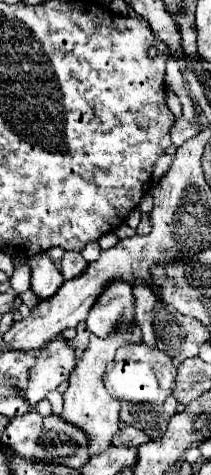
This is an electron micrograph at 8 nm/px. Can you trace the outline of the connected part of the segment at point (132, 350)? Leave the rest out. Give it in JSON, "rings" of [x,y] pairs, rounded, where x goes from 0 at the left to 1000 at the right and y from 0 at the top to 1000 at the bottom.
{"rings":[[[649,724],[649,728],[564,733],[545,758],[526,762],[526,775],[507,775],[507,792],[488,792],[488,804],[517,829],[564,842],[773,851],[782,838],[829,817],[829,787],[839,787],[839,775],[782,741],[744,733],[706,733],[687,724]]]}

